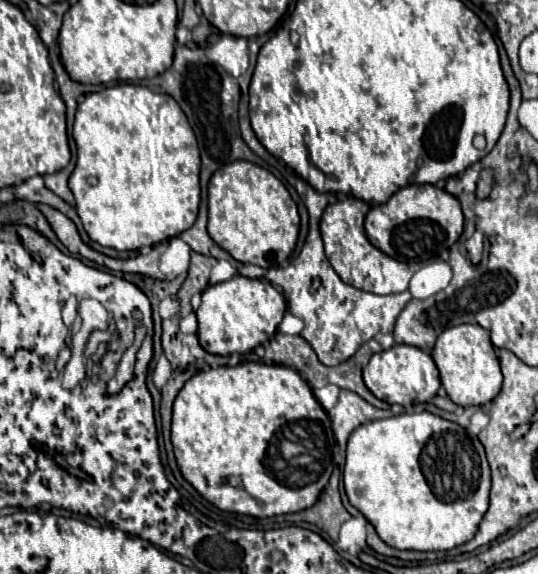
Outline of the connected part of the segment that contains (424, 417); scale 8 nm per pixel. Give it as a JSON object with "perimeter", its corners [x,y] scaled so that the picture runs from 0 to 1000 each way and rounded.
{"perimeter":[[[786,716],[786,720],[745,720],[745,723],[734,723],[734,726],[723,726],[723,730],[686,733],[678,740],[671,740],[667,747],[660,747],[660,754],[652,754],[649,772],[645,772],[645,807],[641,807],[641,824],[638,824],[638,845],[641,845],[641,855],[645,855],[645,866],[649,866],[652,880],[682,901],[682,908],[697,918],[701,932],[723,953],[771,956],[771,960],[827,960],[827,956],[864,949],[883,936],[883,929],[890,922],[890,911],[909,887],[913,817],[909,817],[909,803],[905,803],[905,793],[901,793],[901,779],[894,775],[894,768],[887,761],[872,758],[864,744],[857,744],[842,733],[831,733],[816,723],[794,720],[794,716]]]}

